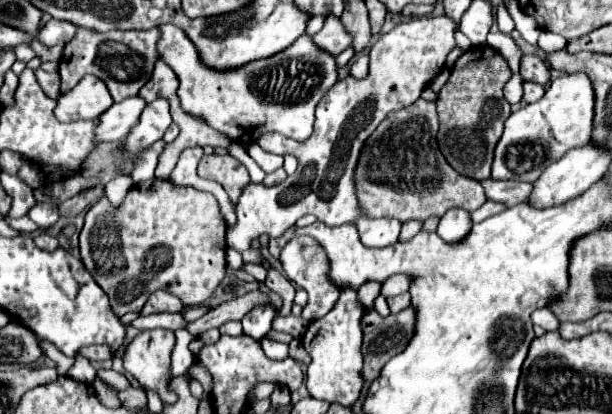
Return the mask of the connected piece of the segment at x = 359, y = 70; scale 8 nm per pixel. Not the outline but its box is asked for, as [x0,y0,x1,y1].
[351,53,367,79]

